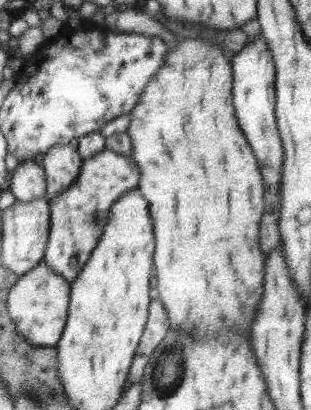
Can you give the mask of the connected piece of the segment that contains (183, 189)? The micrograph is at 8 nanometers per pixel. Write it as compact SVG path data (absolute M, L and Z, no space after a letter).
M179 38L179 43L173 47L173 49L167 51L167 55L165 55L165 59L163 59L163 65L158 68L157 73L153 75L153 79L149 80L147 83L147 87L143 89L143 93L141 93L141 97L137 99L137 103L135 103L135 107L131 109L129 116L131 116L131 120L129 123L129 128L127 129L127 134L130 136L131 144L132 144L132 158L139 166L140 170L140 179L138 184L138 191L143 194L143 198L147 200L149 207L149 214L151 220L153 221L153 230L155 237L155 246L154 246L154 274L155 278L157 278L157 290L159 291L158 299L163 303L165 307L165 312L167 313L167 322L168 329L183 329L183 330L193 330L197 336L211 336L211 334L221 333L221 331L250 331L251 323L253 323L253 319L255 318L255 311L257 311L257 307L259 307L259 303L261 303L261 297L263 297L263 277L265 277L265 254L263 250L261 250L261 246L259 246L259 225L261 222L261 217L266 212L265 210L265 201L263 201L263 194L265 194L265 181L263 181L263 176L259 170L259 161L255 159L255 155L253 155L253 149L249 147L249 143L247 143L247 139L245 139L245 135L243 135L243 131L239 128L239 123L237 123L237 119L235 118L235 111L233 108L233 65L232 65L232 55L228 55L228 52L225 52L221 47L213 46L212 43L207 43L207 40L200 38Z

